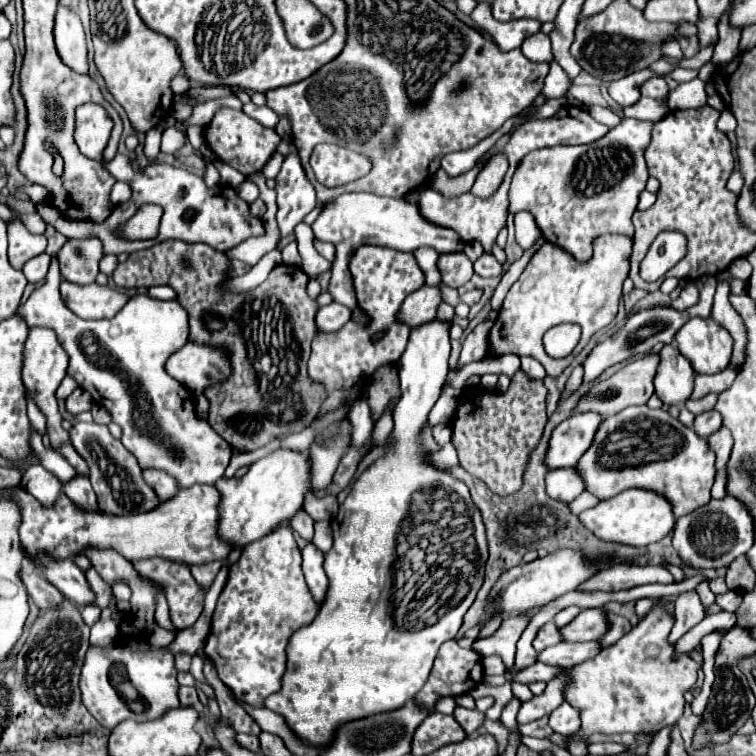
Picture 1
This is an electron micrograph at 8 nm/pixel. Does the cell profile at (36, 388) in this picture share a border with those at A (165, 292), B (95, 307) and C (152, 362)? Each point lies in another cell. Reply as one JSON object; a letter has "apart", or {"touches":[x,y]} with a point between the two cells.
{"A":"apart","B":"apart","C":{"touches":[57,342]}}

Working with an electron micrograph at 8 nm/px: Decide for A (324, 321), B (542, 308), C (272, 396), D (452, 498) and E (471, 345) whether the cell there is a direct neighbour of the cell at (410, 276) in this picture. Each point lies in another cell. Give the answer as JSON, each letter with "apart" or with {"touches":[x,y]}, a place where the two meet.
{"A":{"touches":[337,330]},"B":"apart","C":{"touches":[312,378]},"D":{"touches":[406,346]},"E":"apart"}

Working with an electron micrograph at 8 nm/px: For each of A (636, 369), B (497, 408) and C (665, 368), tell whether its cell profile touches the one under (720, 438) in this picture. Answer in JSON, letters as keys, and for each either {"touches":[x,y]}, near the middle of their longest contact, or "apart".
{"A":"apart","B":"apart","C":"apart"}

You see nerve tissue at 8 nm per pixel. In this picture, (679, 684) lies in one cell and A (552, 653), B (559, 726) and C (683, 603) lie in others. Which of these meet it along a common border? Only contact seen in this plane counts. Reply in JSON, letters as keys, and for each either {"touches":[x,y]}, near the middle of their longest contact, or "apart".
{"A":{"touches":[572,664]},"B":{"touches":[579,717]},"C":{"touches":[670,631]}}

